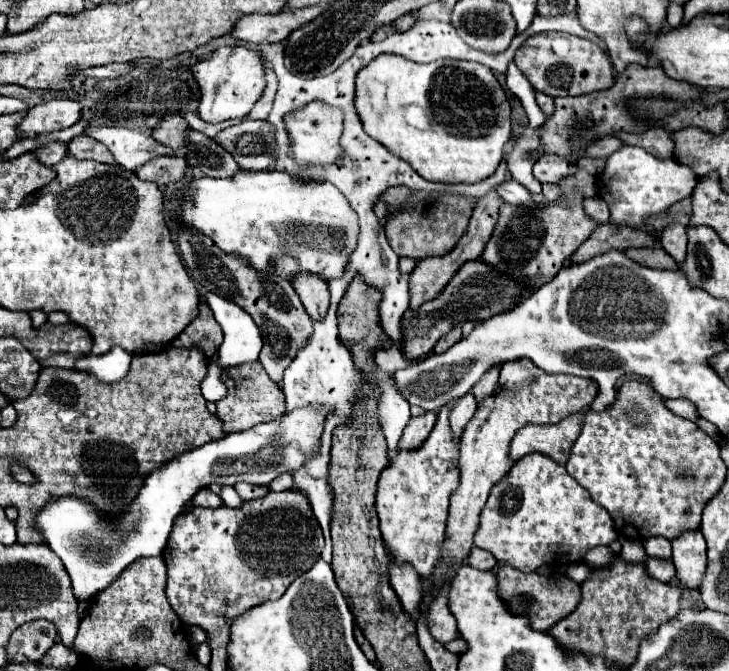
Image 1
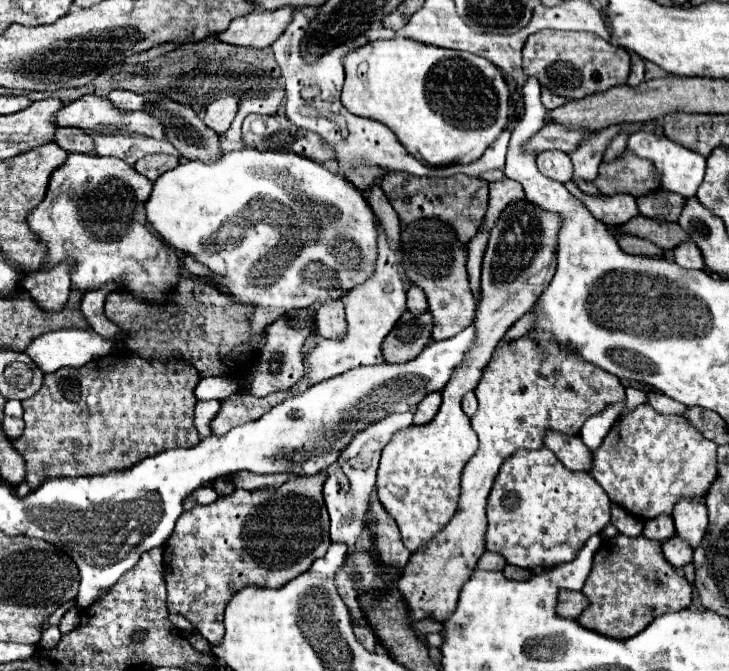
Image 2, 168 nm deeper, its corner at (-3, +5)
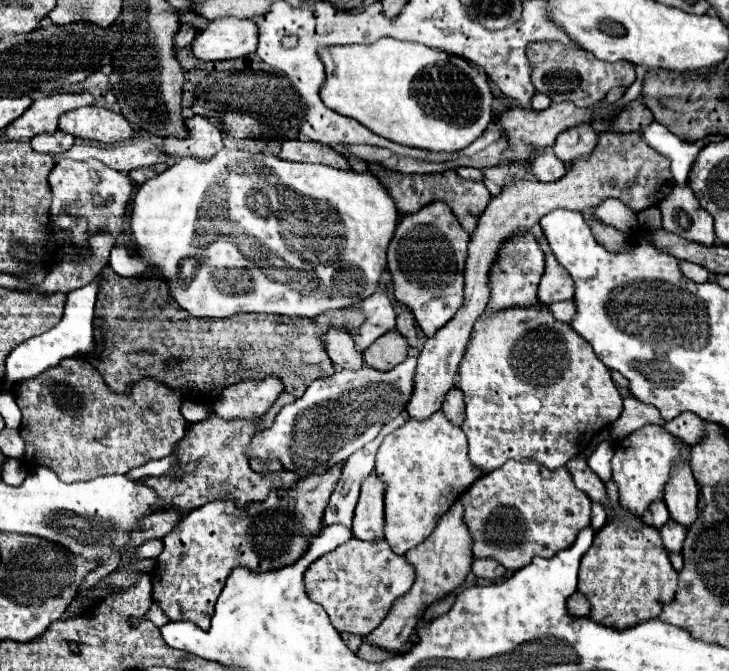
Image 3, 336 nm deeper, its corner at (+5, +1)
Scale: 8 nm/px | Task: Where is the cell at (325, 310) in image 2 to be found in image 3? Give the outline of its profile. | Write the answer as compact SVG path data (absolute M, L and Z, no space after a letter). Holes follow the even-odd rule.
M330 330L328 334L324 334L324 346L332 362L344 370L356 370L364 366L362 354L356 350L350 334L342 330Z

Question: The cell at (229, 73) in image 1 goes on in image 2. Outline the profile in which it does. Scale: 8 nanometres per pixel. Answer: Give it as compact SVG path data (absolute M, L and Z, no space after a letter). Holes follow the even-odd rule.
M228 94L224 98L218 98L212 104L208 104L208 108L204 112L204 122L214 132L222 134L232 124L232 120L238 112L238 106L240 106L240 96L236 96L236 94Z

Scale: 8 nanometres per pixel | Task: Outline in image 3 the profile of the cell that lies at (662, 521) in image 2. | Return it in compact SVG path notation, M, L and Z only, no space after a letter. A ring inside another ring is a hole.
M656 500L656 502L652 502L652 504L646 508L646 512L642 514L642 518L644 518L644 522L646 522L648 526L662 528L662 526L668 522L668 518L670 518L664 500Z

